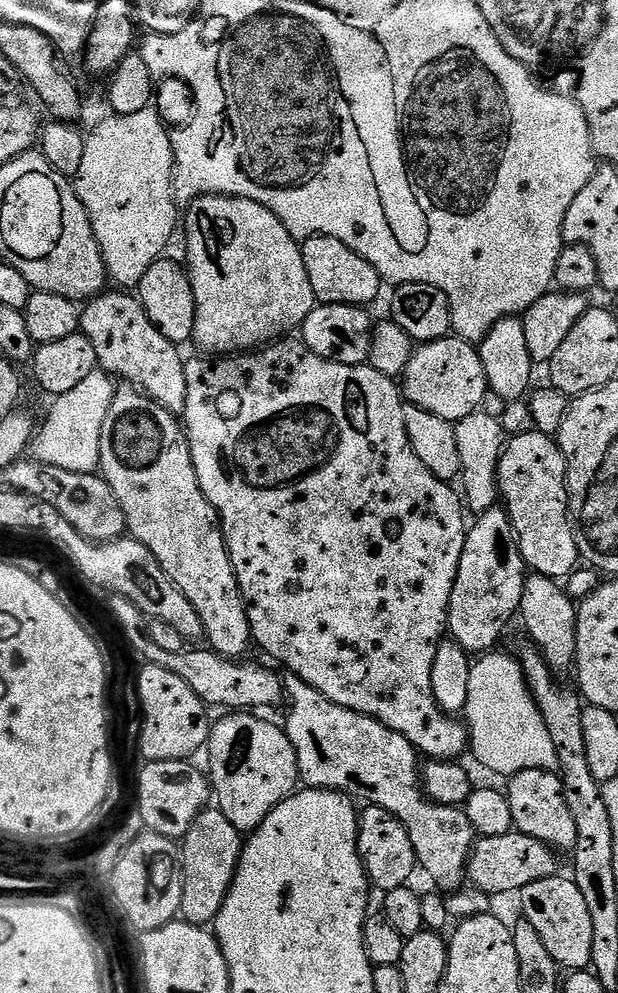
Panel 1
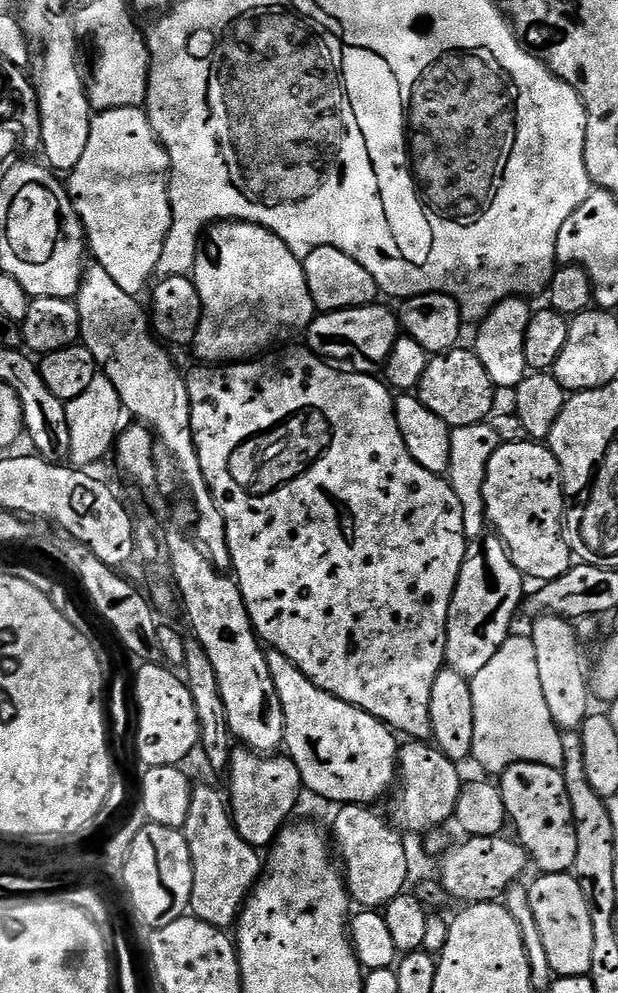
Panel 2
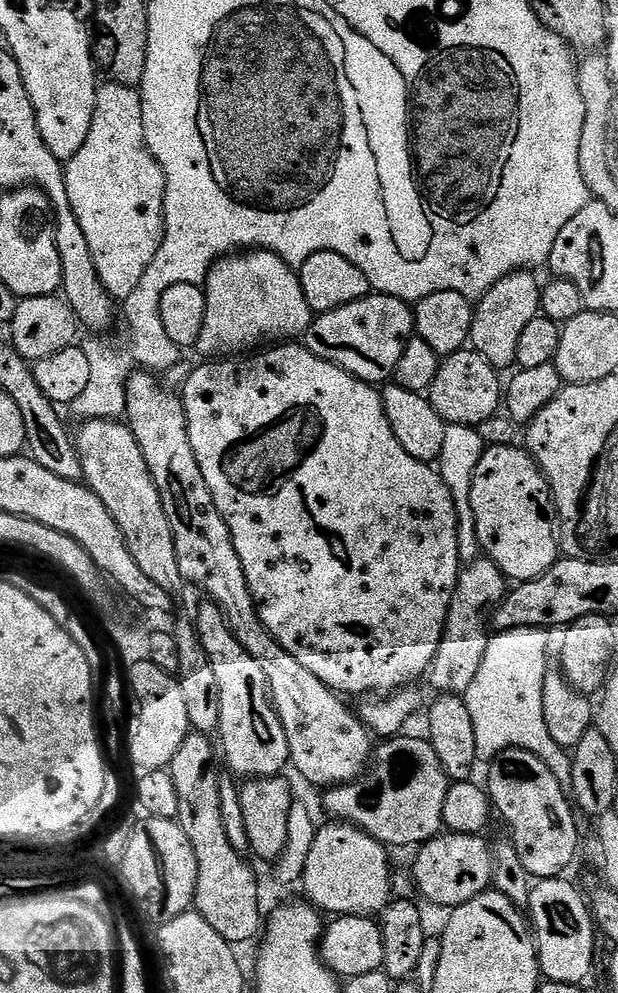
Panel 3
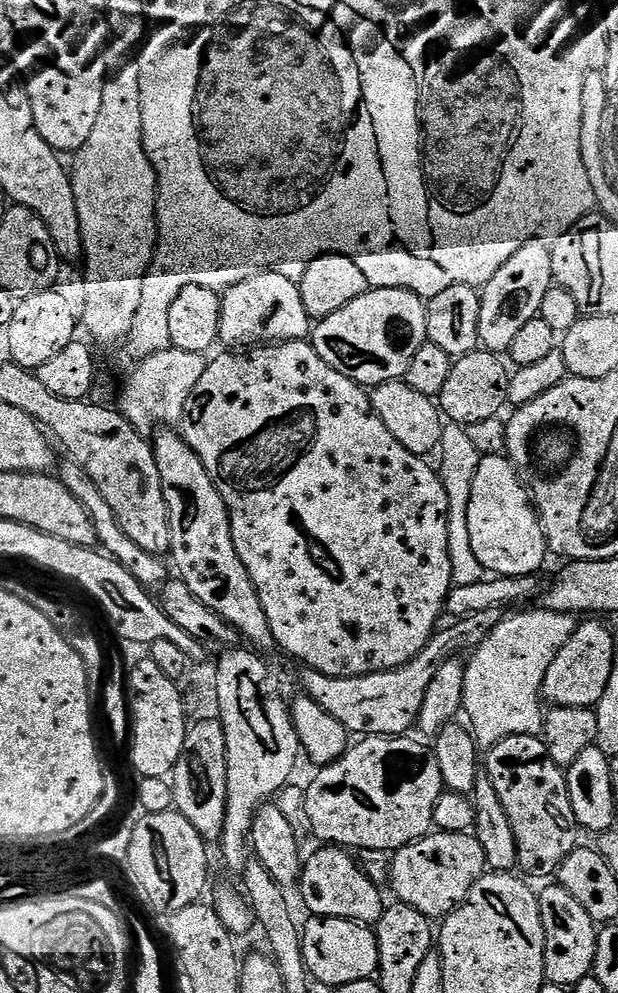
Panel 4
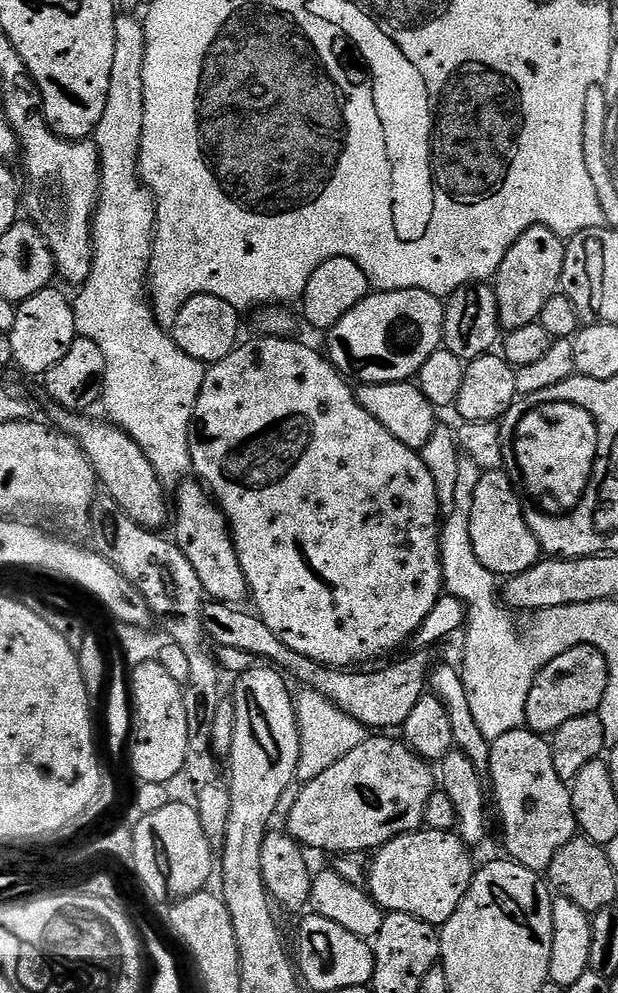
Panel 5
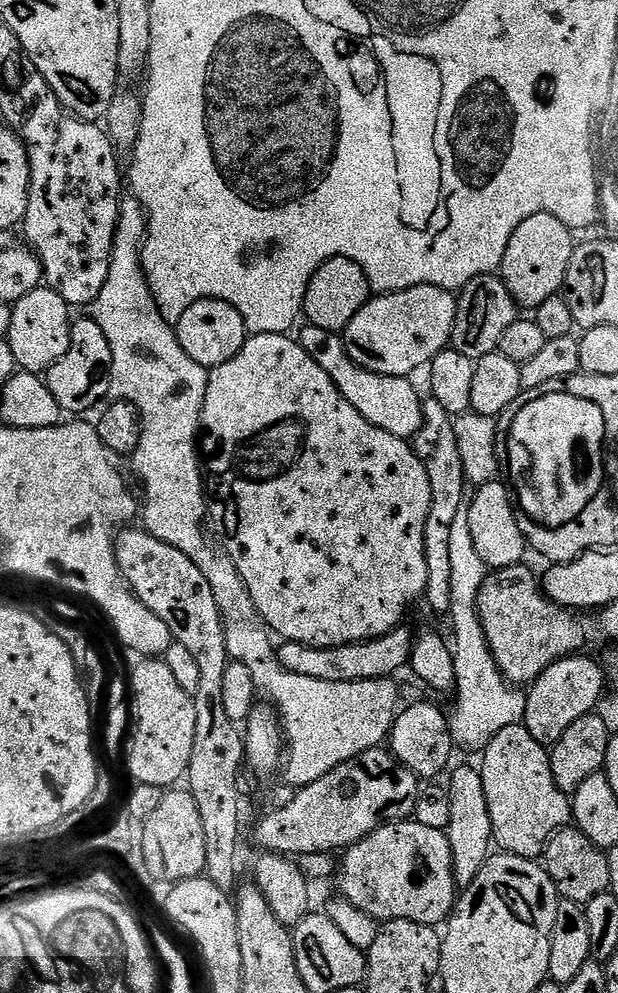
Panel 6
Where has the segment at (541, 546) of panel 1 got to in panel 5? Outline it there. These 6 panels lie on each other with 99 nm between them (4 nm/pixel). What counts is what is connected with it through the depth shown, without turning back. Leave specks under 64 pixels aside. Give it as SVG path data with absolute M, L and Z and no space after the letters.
M503 470L484 472L478 486L474 486L474 506L470 510L470 542L474 542L474 554L478 562L482 562L482 566L486 566L486 570L493 572L497 578L522 574L541 559L540 543L534 538L530 526L526 526L524 505L521 504L508 473Z

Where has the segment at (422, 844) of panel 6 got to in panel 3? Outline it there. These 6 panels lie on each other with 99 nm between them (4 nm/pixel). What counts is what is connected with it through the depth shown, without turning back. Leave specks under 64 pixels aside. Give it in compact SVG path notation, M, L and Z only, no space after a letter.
M448 832L434 837L419 849L416 856L415 884L419 895L437 904L440 908L451 910L470 902L474 897L489 891L493 883L493 849L484 841L483 835L471 836Z

